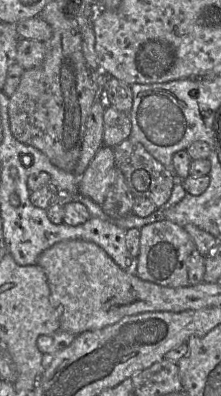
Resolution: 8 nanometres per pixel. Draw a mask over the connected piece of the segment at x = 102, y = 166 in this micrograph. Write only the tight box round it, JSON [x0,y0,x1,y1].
[78,146,116,205]

